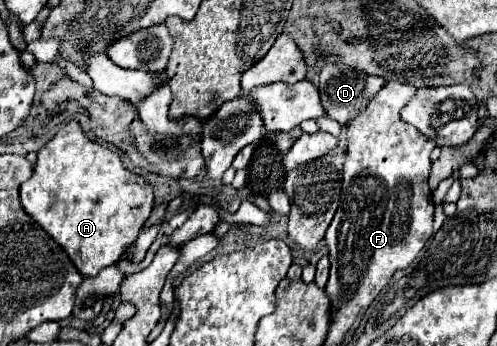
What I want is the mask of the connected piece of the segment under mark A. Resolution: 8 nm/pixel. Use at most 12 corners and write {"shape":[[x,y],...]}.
{"shape":[[70,120],[20,186],[84,276],[122,258],[152,186]]}

